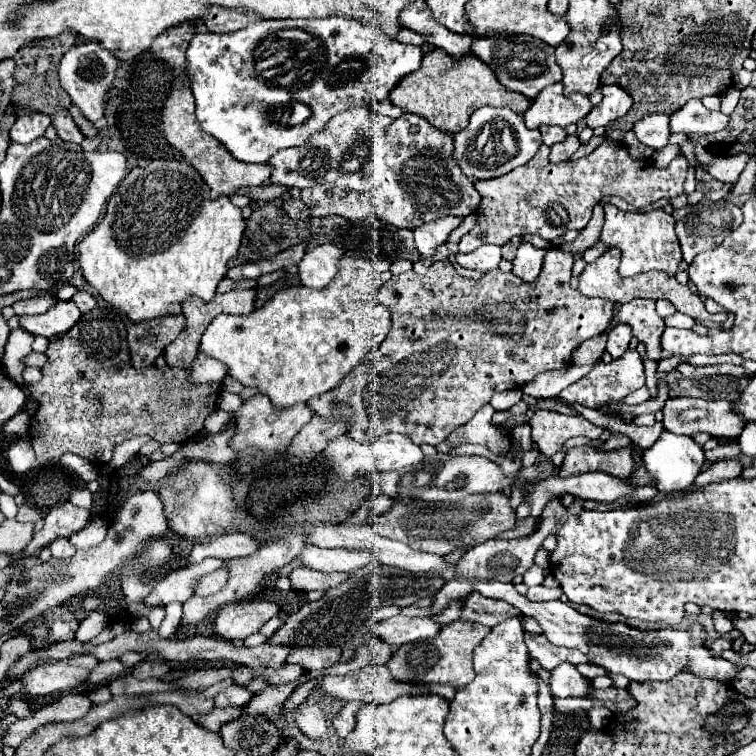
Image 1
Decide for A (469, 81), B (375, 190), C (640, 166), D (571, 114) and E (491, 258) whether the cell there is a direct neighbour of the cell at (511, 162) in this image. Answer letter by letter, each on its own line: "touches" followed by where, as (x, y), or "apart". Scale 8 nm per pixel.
A: touches (488, 105)
B: touches (457, 163)
C: touches (511, 169)
D: touches (526, 124)
E: apart

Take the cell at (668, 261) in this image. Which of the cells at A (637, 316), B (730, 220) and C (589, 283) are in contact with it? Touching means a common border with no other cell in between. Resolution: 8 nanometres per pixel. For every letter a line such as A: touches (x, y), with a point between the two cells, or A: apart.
A: apart
B: touches (678, 240)
C: touches (636, 274)

